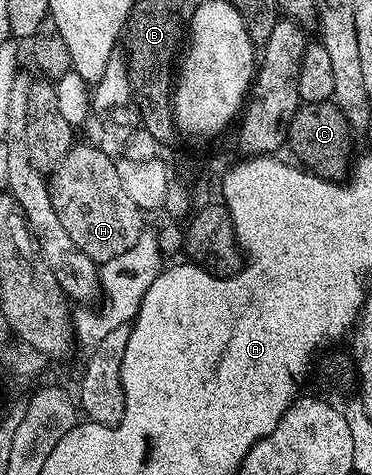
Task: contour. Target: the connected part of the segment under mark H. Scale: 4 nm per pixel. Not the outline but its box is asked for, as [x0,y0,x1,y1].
[48,143,144,263]

